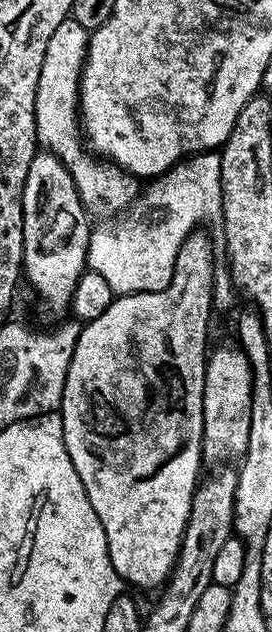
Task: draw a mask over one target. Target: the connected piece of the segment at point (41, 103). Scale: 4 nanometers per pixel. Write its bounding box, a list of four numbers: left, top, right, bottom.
[35,18,141,213]

